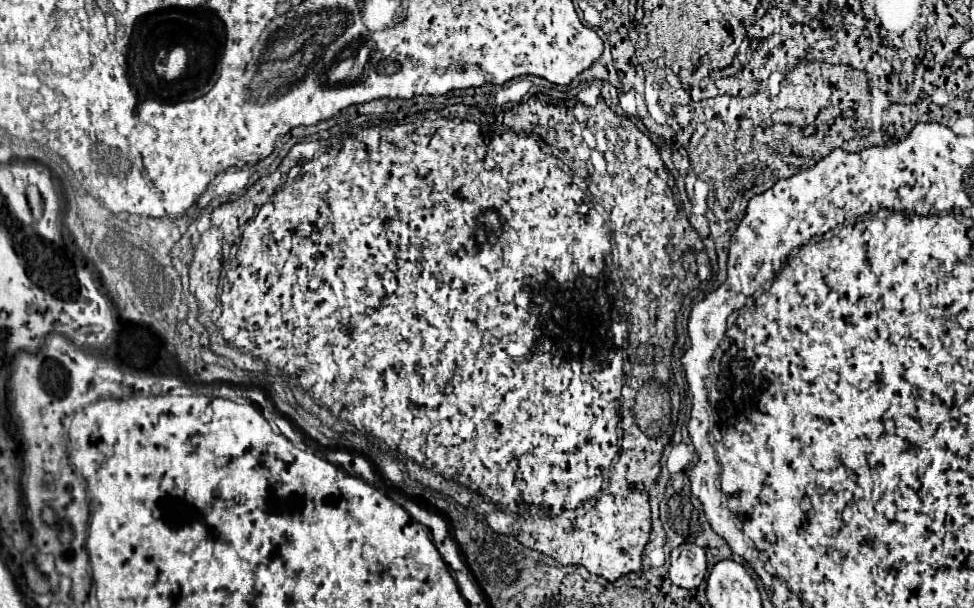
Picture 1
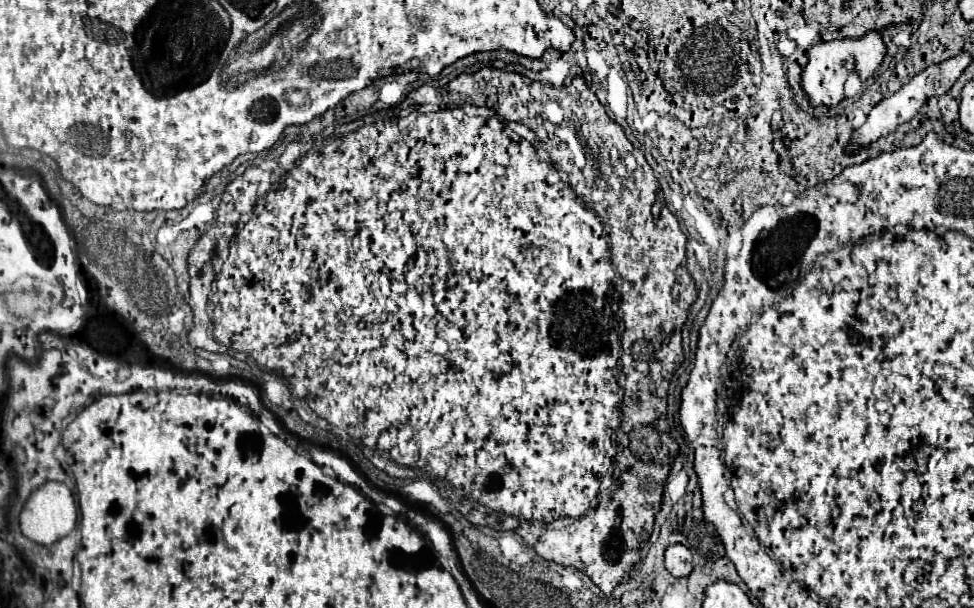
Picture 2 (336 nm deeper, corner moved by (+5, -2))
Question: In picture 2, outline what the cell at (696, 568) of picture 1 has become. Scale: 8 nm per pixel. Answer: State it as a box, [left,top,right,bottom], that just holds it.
[665,544,693,578]

